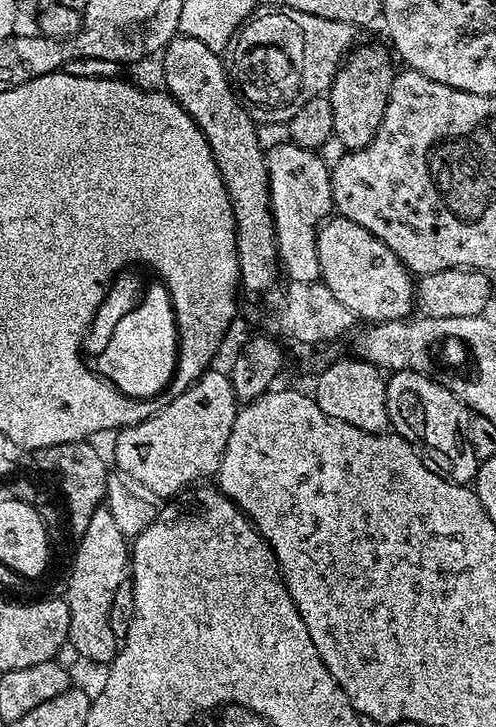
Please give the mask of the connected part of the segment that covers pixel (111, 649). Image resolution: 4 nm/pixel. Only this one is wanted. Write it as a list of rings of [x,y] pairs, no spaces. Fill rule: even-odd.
[[[102,506],[98,510],[94,510],[94,518],[90,518],[90,526],[86,526],[84,531],[84,537],[79,543],[75,545],[76,557],[72,560],[72,573],[68,576],[68,593],[66,593],[66,599],[68,601],[68,609],[70,610],[70,626],[68,627],[68,642],[72,643],[75,649],[78,650],[81,661],[87,662],[89,660],[92,664],[101,664],[101,666],[107,666],[111,664],[113,658],[118,651],[118,637],[114,634],[114,630],[110,630],[110,602],[114,602],[114,594],[118,590],[118,586],[122,586],[122,582],[126,579],[126,573],[130,568],[130,544],[127,539],[124,538],[122,531],[118,528],[117,523],[113,521],[113,515],[106,506]]]

